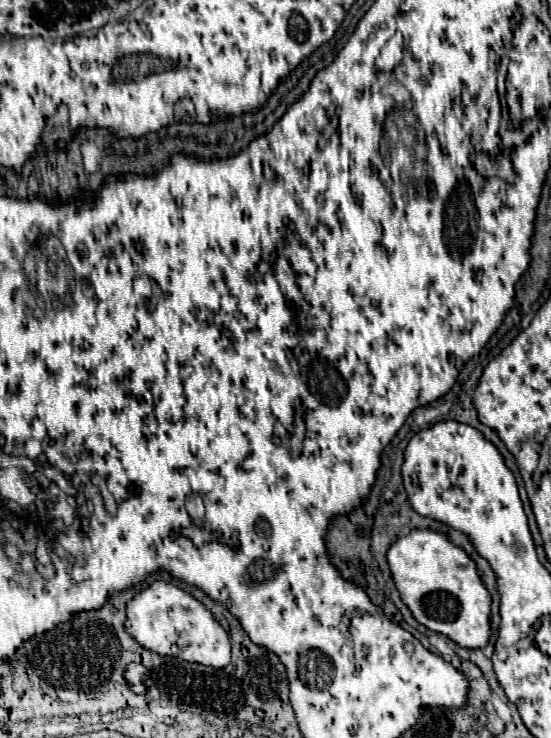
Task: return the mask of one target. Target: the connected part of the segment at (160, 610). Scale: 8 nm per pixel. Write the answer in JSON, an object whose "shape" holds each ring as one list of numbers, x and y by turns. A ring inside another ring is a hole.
{"shape":[[154,580,148,588,138,592,126,606,124,628,142,648,160,656,176,656,212,668,224,668,230,664,230,640,226,630,214,620,202,602,172,582]]}

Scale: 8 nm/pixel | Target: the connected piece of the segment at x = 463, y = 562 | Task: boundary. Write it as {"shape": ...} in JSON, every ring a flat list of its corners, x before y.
{"shape":[[412,530,410,534,402,536,388,548,388,566,392,572,392,580,396,590,400,592,402,602,408,606,412,616,432,632,448,636,462,648,484,648,490,638,490,594,484,588,476,564,456,548,444,534,436,534,432,530]]}

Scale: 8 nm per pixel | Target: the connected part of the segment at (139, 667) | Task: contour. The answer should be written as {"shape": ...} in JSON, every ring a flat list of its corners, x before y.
{"shape":[[128,664,128,668,124,670,124,680,132,688,132,692,142,694,142,692,148,692,146,674,148,674,148,668,144,668,144,664]]}

